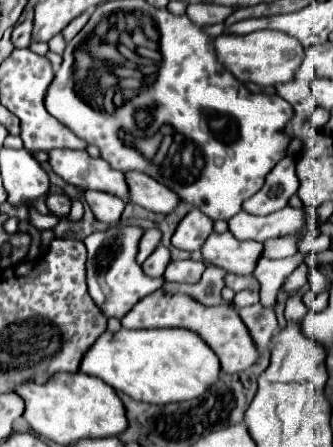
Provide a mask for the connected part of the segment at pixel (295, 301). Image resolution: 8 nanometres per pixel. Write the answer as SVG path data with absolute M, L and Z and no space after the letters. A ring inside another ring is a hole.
M307 286L301 288L297 294L293 294L289 300L287 300L287 306L285 306L285 318L287 322L301 322L305 316L307 316L307 306L303 302L303 294L307 292Z

